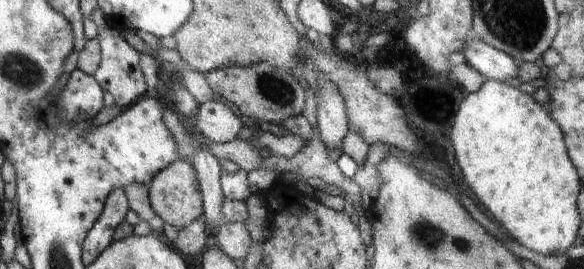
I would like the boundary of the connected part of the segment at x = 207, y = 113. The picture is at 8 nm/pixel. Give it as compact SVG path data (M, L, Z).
M214 98L199 104L195 129L211 142L226 143L237 137L245 120L232 112L224 101Z

